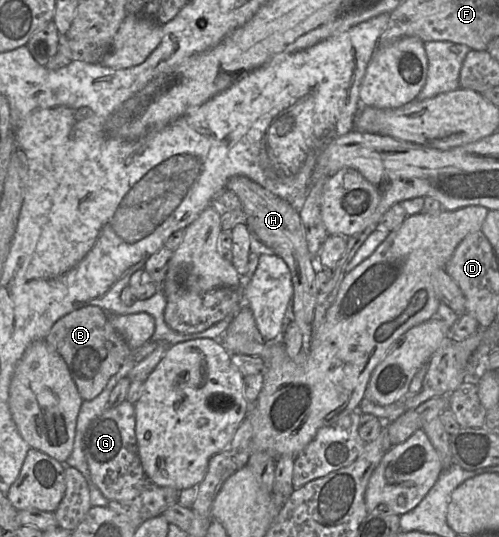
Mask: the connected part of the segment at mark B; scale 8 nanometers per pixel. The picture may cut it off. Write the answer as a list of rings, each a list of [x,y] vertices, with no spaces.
[[[85,306],[60,318],[50,329],[45,341],[64,359],[78,392],[84,401],[97,397],[115,375],[132,350],[113,328],[106,311]]]

